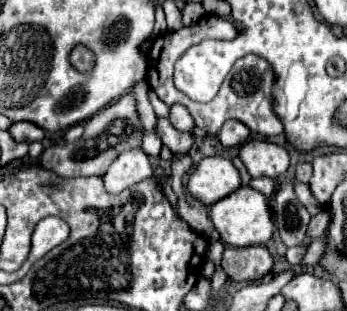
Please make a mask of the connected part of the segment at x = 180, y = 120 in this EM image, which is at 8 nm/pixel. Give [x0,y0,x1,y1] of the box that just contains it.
[170,104,196,132]

